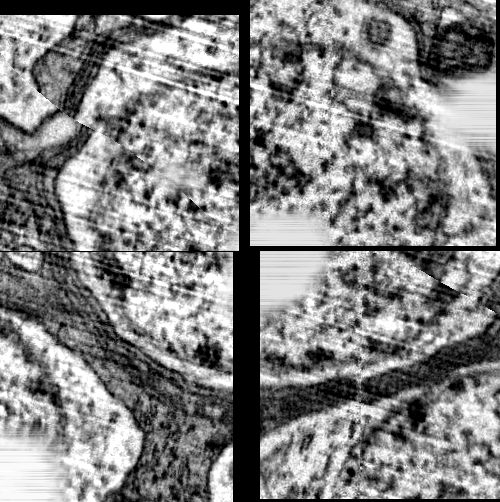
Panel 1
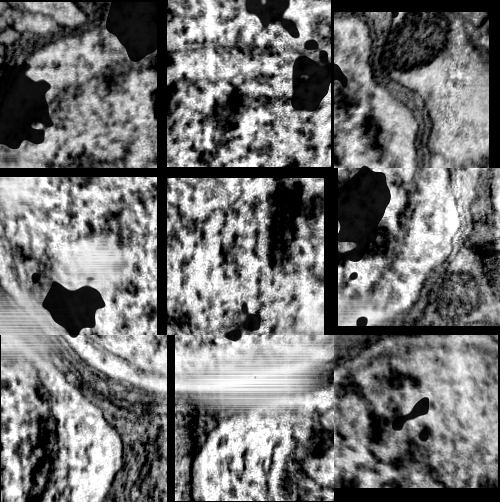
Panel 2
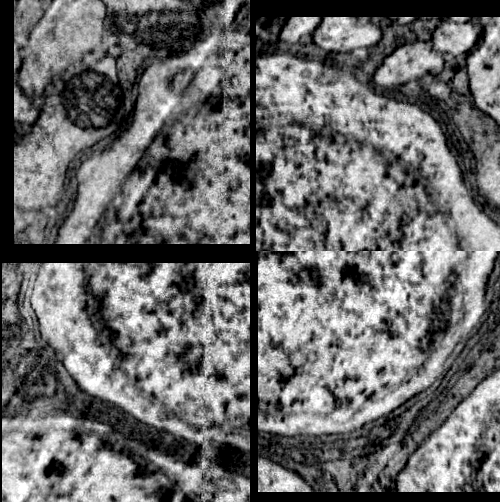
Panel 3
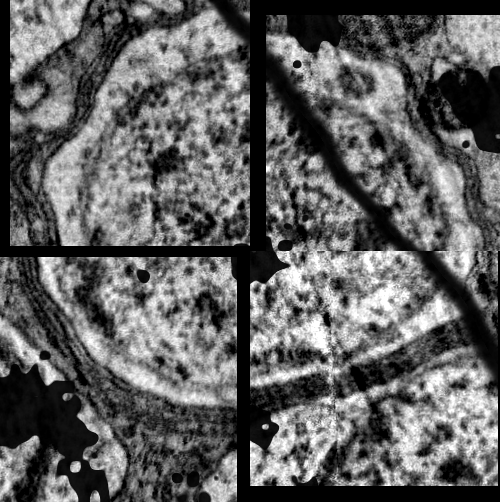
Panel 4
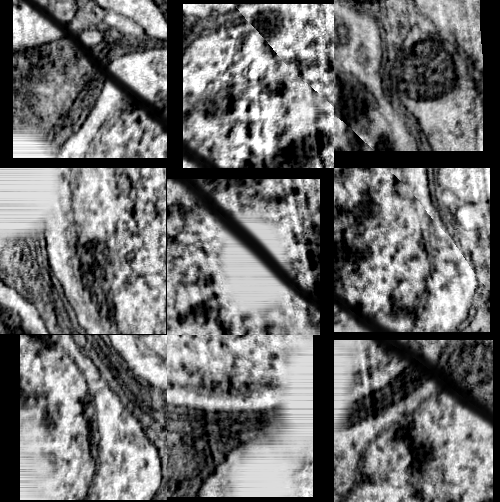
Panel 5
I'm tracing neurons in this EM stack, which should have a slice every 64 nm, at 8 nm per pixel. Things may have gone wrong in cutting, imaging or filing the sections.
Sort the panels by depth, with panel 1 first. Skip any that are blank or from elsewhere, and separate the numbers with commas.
1, 3, 4, 2, 5

